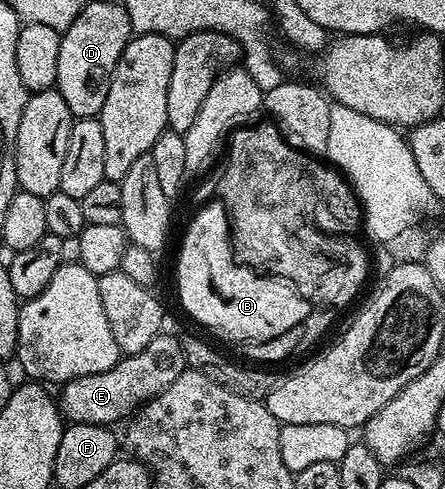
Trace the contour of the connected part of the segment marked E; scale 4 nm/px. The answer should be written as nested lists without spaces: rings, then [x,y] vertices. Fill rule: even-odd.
[[[167,335],[155,336],[153,342],[149,342],[149,346],[145,346],[145,350],[141,350],[135,356],[123,356],[118,364],[114,364],[113,367],[101,374],[87,374],[85,378],[75,378],[62,385],[58,389],[59,394],[57,392],[57,403],[64,421],[73,424],[115,426],[118,420],[124,419],[123,421],[126,421],[128,417],[138,412],[148,400],[152,400],[157,394],[161,394],[173,382],[177,382],[177,378],[181,378],[181,374],[188,371],[189,356],[178,339],[174,340],[173,337]]]

